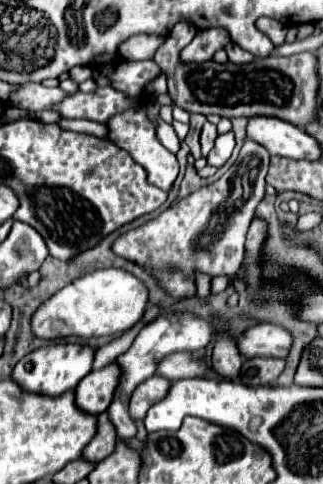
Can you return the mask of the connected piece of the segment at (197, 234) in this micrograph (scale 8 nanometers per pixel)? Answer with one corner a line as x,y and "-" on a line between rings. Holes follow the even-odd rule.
245,136
241,156
213,184
199,188
187,198
175,202
157,218
123,232
111,250
153,274
159,284
173,296
195,296
195,270
209,276
233,276
241,268
245,256
245,236
255,206
265,196
265,176
269,168
269,152
-
233,190
249,190
249,198
233,196

